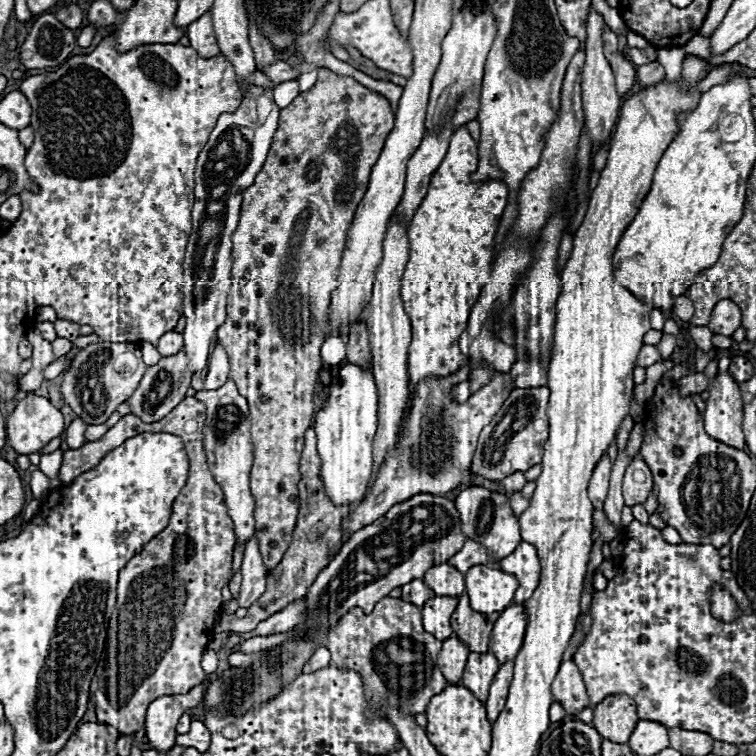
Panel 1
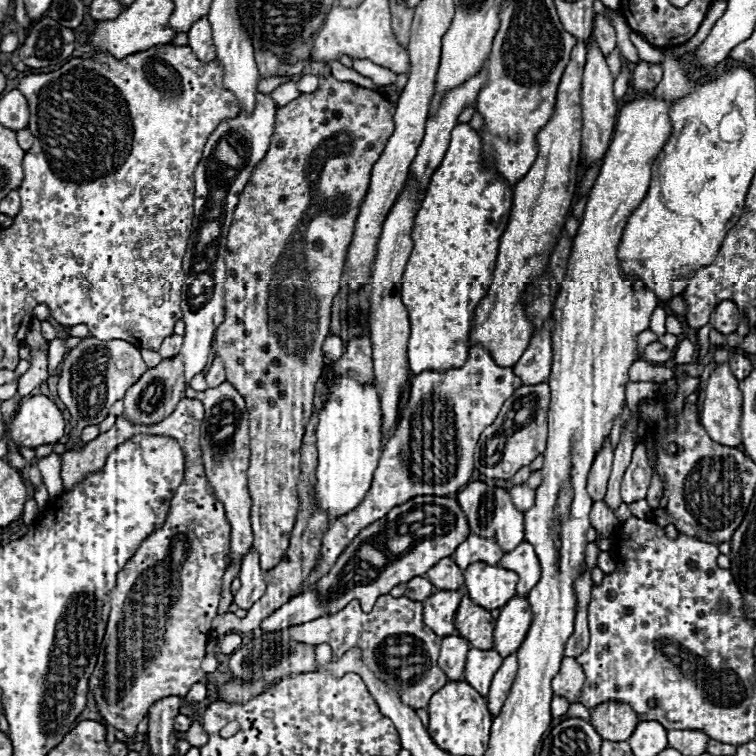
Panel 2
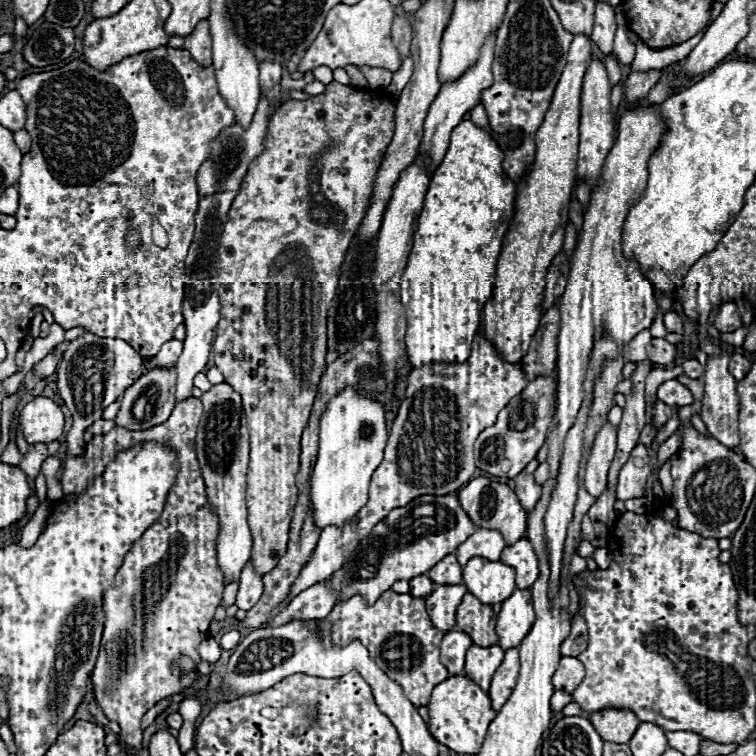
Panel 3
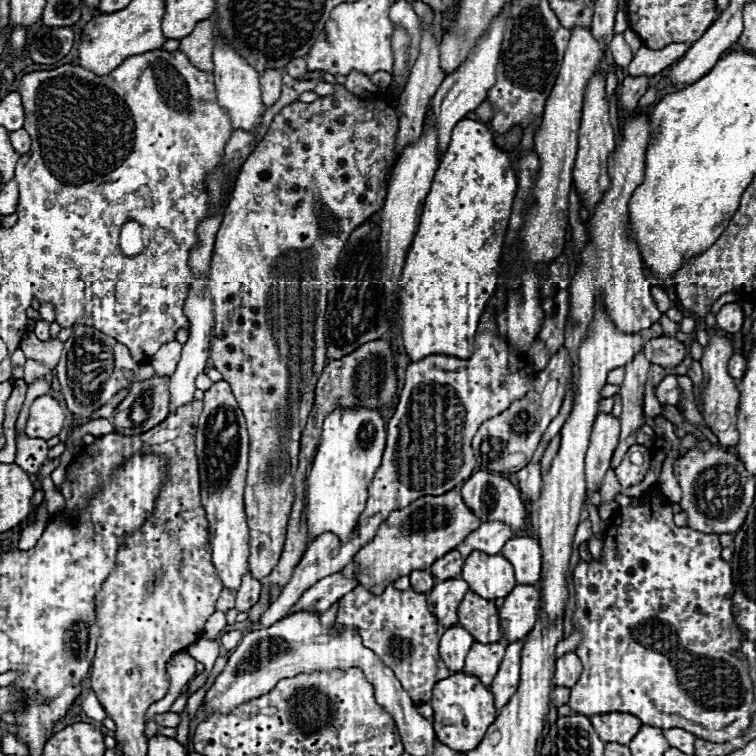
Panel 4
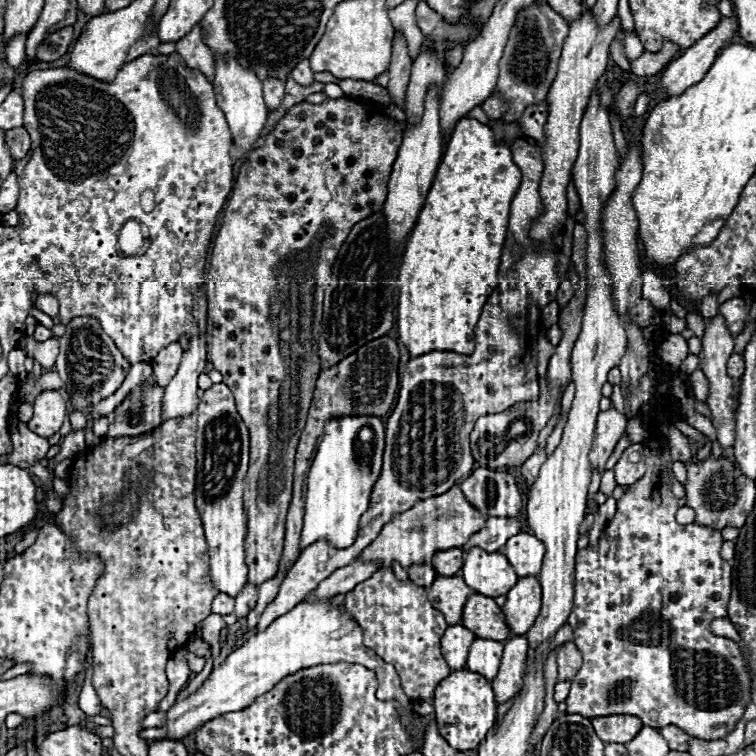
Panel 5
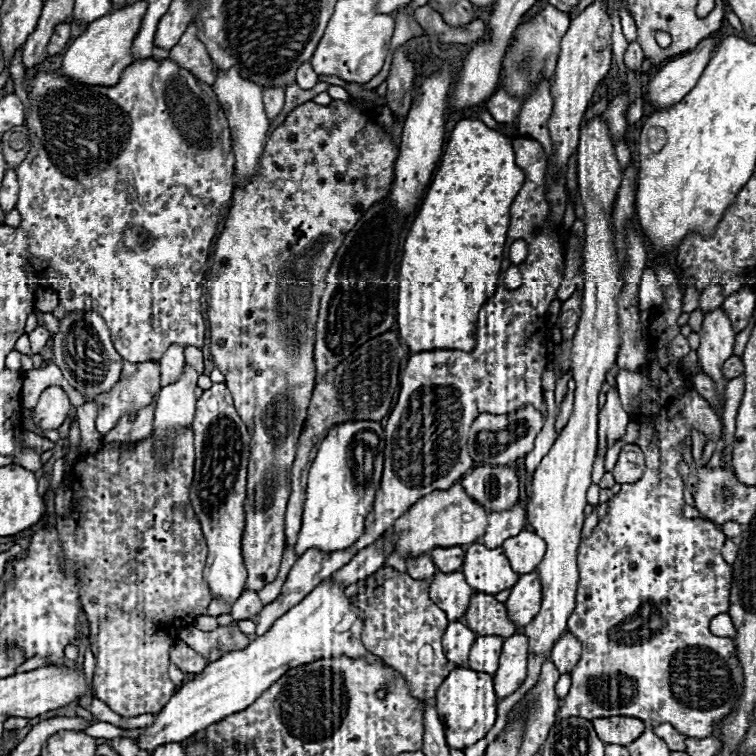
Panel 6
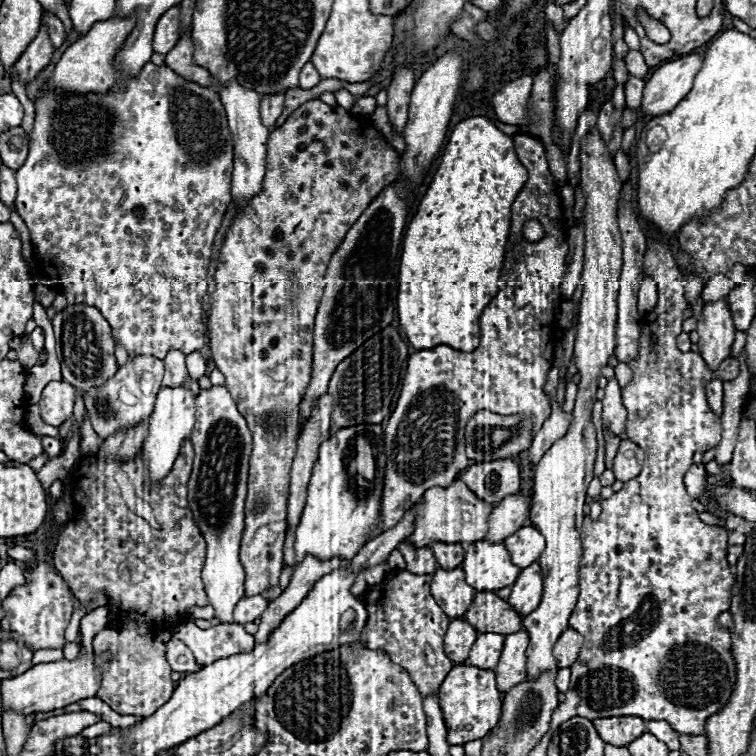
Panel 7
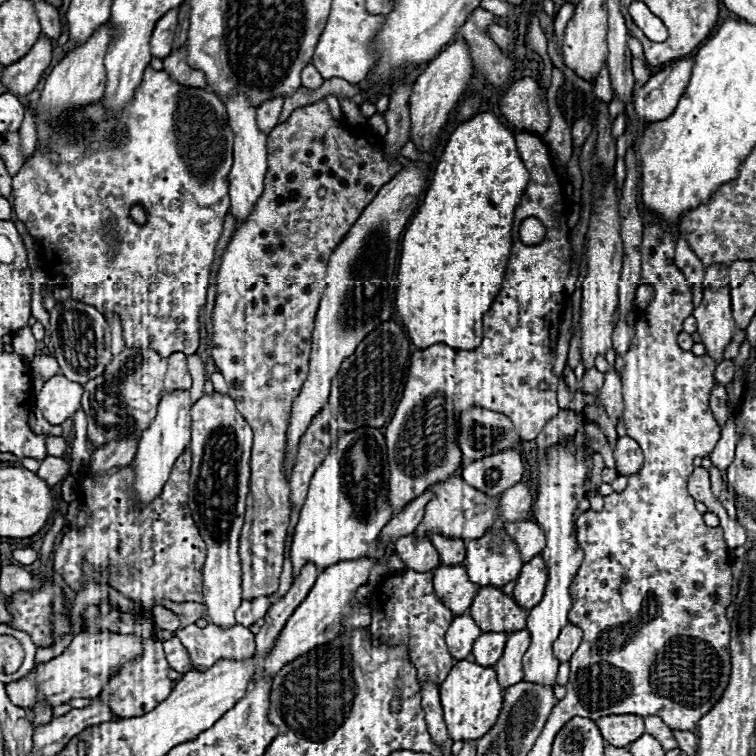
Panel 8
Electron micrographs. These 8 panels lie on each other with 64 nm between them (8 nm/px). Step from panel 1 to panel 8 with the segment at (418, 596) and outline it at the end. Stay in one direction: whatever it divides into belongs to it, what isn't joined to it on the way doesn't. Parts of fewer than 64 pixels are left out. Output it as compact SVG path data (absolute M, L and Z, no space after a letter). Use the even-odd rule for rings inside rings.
M416 532L400 536L396 540L394 550L410 570L428 572L428 570L440 566L440 556L428 536L418 536Z

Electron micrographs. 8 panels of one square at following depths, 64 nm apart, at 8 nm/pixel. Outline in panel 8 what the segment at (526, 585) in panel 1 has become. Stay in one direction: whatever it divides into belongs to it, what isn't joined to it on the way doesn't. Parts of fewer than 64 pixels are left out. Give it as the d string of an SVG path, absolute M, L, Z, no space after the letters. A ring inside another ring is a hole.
M518 520L518 522L506 522L506 532L514 538L514 542L520 548L522 560L528 562L534 556L538 556L544 546L546 546L546 538L544 532L540 530L540 526L532 520Z

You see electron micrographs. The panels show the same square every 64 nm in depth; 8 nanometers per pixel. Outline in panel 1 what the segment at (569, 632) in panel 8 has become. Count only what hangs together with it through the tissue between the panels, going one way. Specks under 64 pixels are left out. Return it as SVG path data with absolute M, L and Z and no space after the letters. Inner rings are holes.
M564 660L554 682L552 682L552 696L558 700L568 714L576 714L582 708L588 708L588 694L584 688L582 674L572 660Z

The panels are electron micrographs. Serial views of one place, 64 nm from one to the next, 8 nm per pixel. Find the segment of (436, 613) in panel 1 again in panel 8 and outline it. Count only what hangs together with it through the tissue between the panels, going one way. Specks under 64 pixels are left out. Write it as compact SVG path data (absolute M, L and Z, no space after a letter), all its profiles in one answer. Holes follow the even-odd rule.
M464 564L438 566L434 572L434 588L440 600L452 610L454 616L464 614L480 590L468 580Z

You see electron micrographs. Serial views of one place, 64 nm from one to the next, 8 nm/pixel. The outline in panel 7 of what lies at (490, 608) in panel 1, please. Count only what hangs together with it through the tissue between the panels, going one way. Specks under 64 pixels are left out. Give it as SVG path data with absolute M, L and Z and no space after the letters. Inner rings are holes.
M488 540L466 544L462 570L466 572L466 582L476 590L500 590L514 584L520 574L520 568L512 564L506 544L492 544Z

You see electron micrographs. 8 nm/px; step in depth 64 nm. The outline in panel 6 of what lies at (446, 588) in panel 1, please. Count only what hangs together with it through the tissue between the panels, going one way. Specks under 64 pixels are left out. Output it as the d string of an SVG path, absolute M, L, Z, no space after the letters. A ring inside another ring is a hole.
M436 546L430 552L434 564L438 566L440 572L456 572L460 570L462 562L464 562L464 548L462 546Z

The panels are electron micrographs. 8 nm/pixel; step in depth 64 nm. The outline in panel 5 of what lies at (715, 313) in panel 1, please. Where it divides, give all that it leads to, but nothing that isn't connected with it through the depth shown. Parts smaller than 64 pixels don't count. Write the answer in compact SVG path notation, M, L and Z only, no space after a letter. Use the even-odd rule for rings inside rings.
M730 298L720 306L720 314L724 316L724 320L728 324L728 330L732 334L740 334L744 324L746 324L746 318L748 318L750 310L748 310L744 298Z

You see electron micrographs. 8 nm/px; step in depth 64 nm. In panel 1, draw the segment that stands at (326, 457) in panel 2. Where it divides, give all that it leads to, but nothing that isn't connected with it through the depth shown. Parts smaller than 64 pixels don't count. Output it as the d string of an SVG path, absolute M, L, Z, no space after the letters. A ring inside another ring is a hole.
M354 364L342 366L338 372L338 378L334 378L332 384L328 386L326 404L316 414L314 428L316 428L316 436L318 436L318 454L322 460L320 478L324 482L326 496L336 506L358 504L364 498L370 476L372 476L372 464L374 464L372 446L374 446L374 436L376 436L376 428L378 428L378 394L376 394L376 384L372 380L372 374L364 372L360 366L354 366Z

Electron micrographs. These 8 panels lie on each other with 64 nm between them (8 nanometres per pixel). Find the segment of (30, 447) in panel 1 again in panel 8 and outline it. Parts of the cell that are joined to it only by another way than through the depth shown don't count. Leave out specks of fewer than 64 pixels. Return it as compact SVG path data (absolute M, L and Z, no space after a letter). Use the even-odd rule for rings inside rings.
M56 374L44 382L42 390L38 392L36 406L50 424L62 424L74 416L76 410L80 410L82 392L82 384L68 380L64 374Z

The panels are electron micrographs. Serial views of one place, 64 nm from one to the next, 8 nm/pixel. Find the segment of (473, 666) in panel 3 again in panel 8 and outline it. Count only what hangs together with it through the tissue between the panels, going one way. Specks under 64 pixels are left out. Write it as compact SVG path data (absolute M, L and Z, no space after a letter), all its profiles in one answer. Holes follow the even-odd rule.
M482 632L482 636L476 638L472 648L474 662L480 666L494 666L504 652L506 638L508 638L506 632Z

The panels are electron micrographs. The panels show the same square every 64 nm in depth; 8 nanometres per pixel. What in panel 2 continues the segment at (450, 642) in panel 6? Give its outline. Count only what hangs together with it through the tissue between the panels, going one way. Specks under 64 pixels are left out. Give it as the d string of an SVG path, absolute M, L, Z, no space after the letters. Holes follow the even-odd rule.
M458 634L444 636L438 664L440 664L440 668L444 668L444 672L450 680L460 680L462 678L468 648L470 648L470 644L462 636L458 636Z

